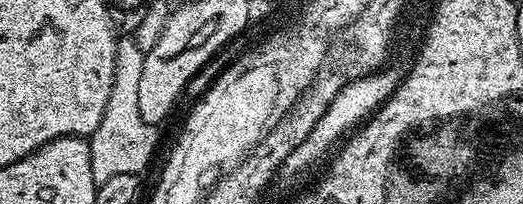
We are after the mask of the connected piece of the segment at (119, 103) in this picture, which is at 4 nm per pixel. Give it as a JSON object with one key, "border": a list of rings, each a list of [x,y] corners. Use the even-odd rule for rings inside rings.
{"border":[[[122,34],[116,40],[114,81],[105,114],[88,142],[96,184],[114,175],[142,174],[141,171],[148,165],[157,147],[158,128],[145,123],[138,110],[138,84],[141,83],[143,66],[144,53],[137,47],[134,34]]]}

